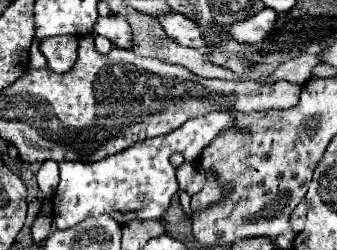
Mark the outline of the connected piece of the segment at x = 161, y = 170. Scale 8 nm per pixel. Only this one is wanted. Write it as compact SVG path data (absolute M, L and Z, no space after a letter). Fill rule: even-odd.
M206 114L188 120L178 130L160 138L142 140L112 155L108 160L84 166L82 162L60 164L60 184L54 194L54 224L58 230L68 230L86 218L116 212L118 222L130 222L135 212L139 220L158 220L170 206L170 198L178 192L176 168L170 164L170 156L180 152L184 162L198 162L202 150L232 126L232 114Z

